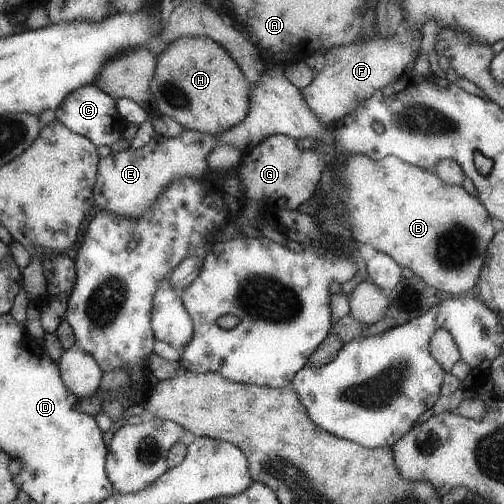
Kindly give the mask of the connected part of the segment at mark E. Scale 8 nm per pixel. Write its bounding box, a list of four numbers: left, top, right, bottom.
[95,129,220,219]

